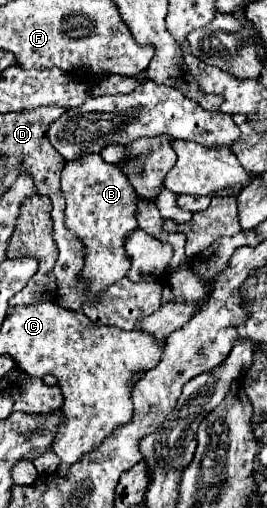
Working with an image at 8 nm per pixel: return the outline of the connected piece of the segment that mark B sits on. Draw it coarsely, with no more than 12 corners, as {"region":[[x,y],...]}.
{"region":[[100,155],[66,163],[66,229],[94,299],[130,271],[136,191]]}

